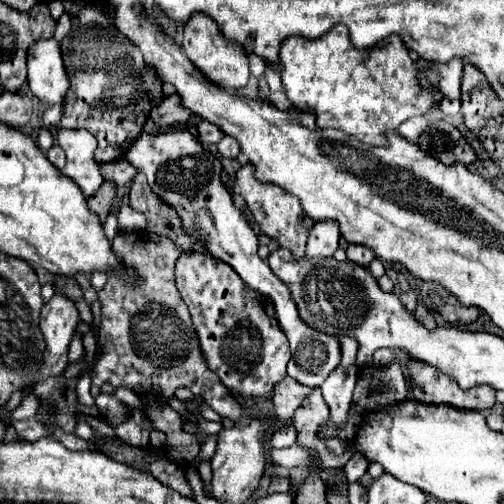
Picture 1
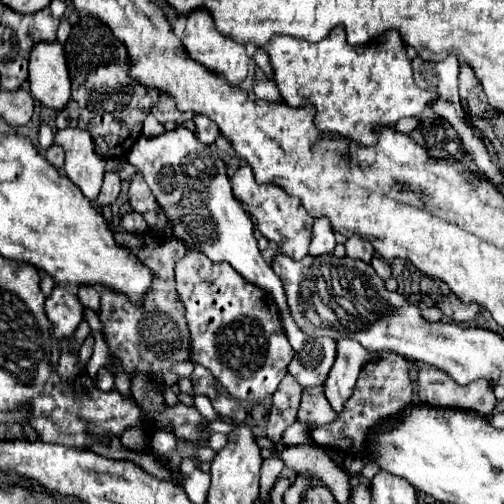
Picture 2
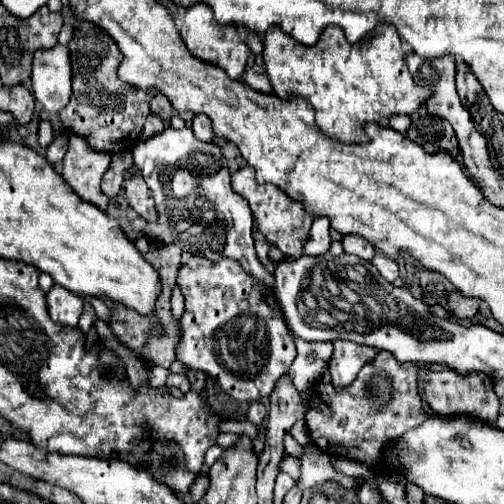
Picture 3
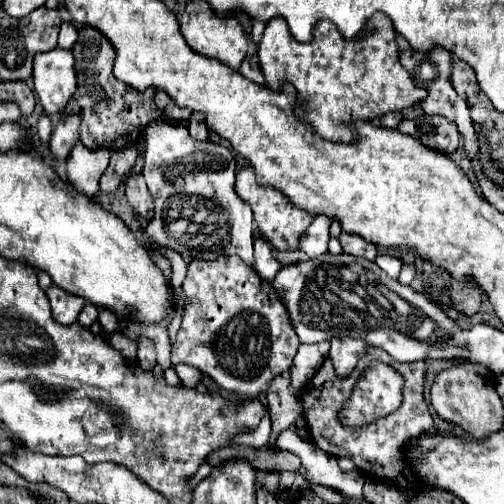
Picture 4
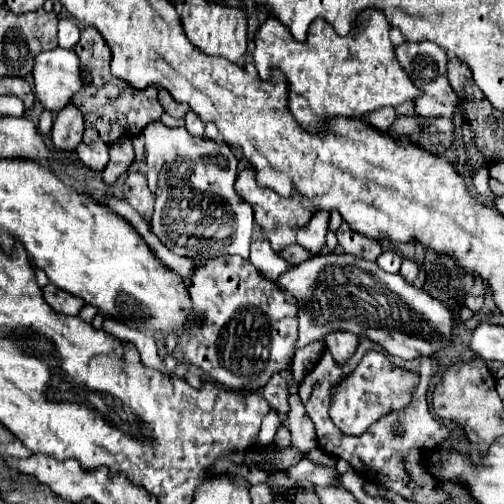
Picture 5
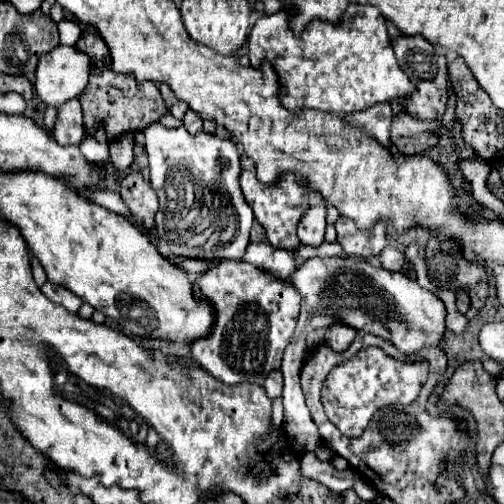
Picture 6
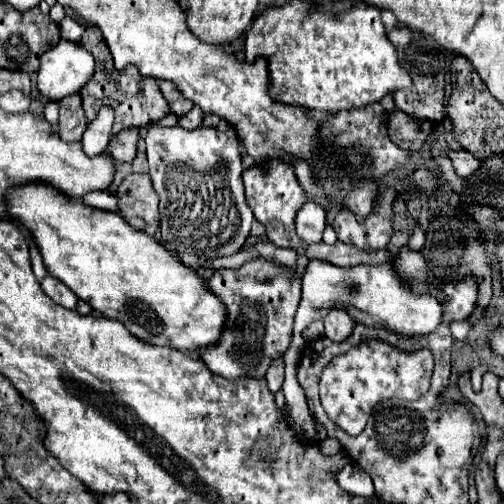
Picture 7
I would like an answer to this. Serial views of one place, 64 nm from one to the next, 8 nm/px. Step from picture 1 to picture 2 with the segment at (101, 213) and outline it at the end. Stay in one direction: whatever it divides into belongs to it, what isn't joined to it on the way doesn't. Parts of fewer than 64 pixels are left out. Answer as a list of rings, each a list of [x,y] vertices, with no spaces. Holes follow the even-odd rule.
[[[114,172],[104,174],[104,184],[102,184],[102,190],[96,198],[96,206],[102,208],[106,204],[112,204],[118,198],[118,194],[120,194],[120,178]]]

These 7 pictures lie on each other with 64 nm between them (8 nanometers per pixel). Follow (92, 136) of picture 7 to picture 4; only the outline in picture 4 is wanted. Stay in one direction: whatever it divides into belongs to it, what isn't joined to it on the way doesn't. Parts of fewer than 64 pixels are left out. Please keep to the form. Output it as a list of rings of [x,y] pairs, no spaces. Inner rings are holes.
[[[78,144],[80,148],[72,148],[66,158],[66,178],[68,182],[88,198],[100,198],[100,176],[108,166],[110,152],[104,148],[90,150]]]

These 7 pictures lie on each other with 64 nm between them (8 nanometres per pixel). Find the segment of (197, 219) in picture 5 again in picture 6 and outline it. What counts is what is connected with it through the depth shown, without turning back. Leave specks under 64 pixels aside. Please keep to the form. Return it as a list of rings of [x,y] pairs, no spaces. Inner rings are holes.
[[[160,122],[150,124],[144,130],[146,154],[150,160],[150,184],[158,194],[160,208],[156,212],[156,234],[168,244],[168,250],[176,256],[220,260],[220,258],[242,258],[250,242],[250,228],[254,222],[252,208],[244,200],[238,178],[240,178],[240,154],[228,138],[218,138],[206,132],[190,134],[184,126],[166,128]]]

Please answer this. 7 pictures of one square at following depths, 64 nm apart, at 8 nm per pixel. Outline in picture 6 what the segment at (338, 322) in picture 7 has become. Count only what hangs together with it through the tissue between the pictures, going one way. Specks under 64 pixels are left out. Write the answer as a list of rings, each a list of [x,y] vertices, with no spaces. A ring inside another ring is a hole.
[[[332,324],[326,330],[326,344],[330,344],[330,348],[334,352],[344,352],[352,344],[354,336],[356,336],[356,330],[354,328],[348,328],[346,324],[344,326]]]

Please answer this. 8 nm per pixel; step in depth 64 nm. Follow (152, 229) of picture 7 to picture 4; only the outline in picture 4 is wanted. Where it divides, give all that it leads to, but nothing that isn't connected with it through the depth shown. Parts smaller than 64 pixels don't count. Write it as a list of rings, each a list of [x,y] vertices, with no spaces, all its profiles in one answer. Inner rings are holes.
[[[130,174],[126,178],[126,198],[130,202],[130,206],[134,208],[134,212],[144,218],[144,220],[152,220],[154,212],[154,204],[152,204],[152,196],[146,188],[144,176],[142,174]]]

